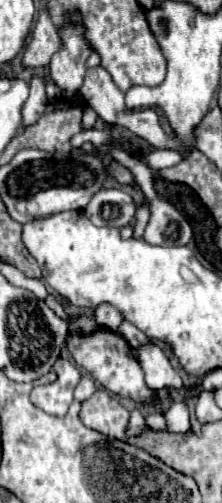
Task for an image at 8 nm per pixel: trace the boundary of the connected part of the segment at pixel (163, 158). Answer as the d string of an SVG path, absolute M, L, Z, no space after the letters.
M152 149L146 157L144 157L144 165L158 171L158 169L166 169L172 165L178 165L182 161L182 157L176 151L168 151L168 149Z

